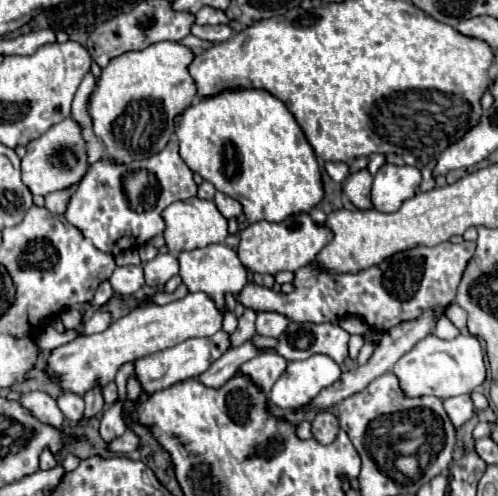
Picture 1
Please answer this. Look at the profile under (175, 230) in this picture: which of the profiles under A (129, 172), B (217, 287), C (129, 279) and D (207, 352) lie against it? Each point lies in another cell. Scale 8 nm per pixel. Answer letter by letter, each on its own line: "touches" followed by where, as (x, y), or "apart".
A: touches (168, 206)
B: touches (200, 247)
C: apart
D: apart

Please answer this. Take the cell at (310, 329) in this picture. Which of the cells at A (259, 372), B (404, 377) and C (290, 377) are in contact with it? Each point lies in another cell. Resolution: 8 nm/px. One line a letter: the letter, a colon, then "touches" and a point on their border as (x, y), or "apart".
A: touches (279, 355)
B: apart
C: touches (316, 354)

